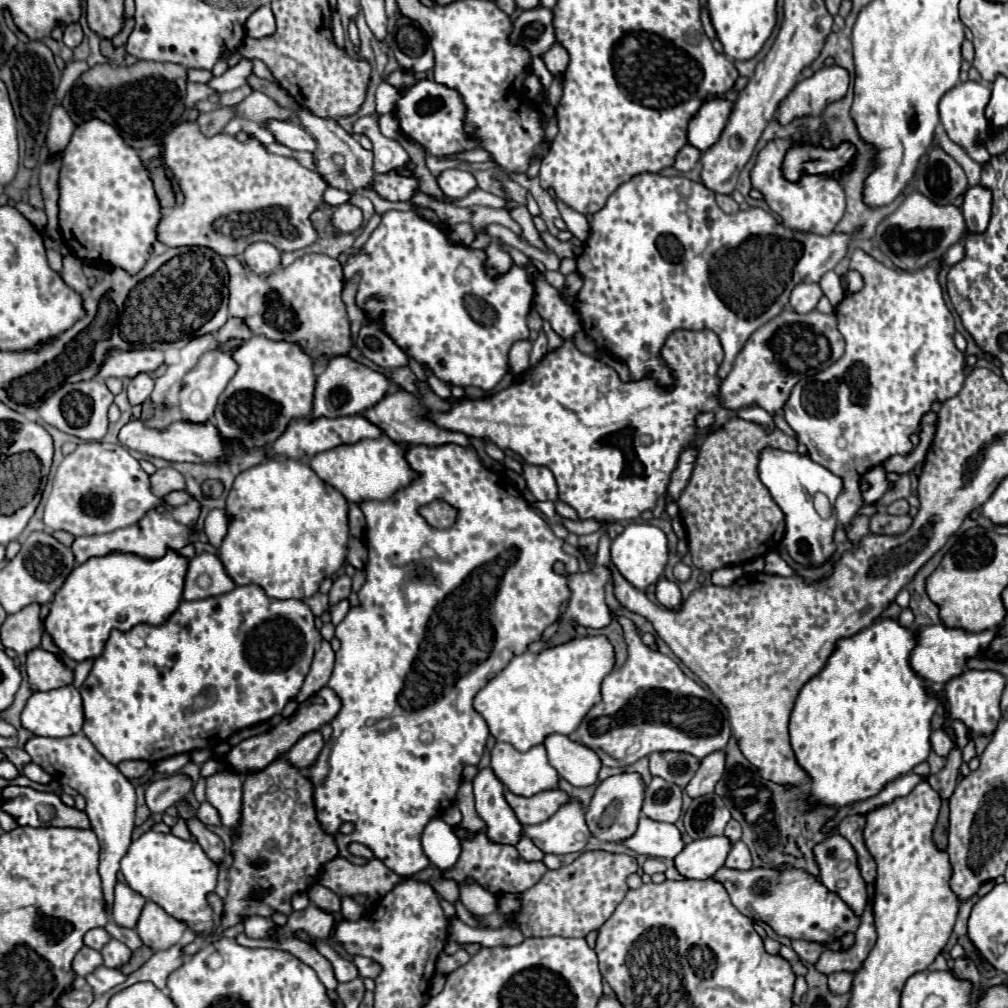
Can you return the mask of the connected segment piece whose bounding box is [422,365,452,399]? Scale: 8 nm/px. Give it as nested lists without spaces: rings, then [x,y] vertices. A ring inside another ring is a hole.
[[[422,365],[422,369],[424,369],[424,373],[426,373],[426,381],[428,381],[428,385],[432,387],[432,391],[438,395],[438,397],[442,397],[442,399],[448,399],[452,393],[450,393],[450,387],[446,385],[446,383],[442,383],[426,365]]]

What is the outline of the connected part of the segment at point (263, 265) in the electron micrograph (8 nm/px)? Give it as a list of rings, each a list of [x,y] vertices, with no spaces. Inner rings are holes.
[[[256,241],[248,245],[242,257],[256,275],[268,275],[280,265],[280,251],[266,241]]]

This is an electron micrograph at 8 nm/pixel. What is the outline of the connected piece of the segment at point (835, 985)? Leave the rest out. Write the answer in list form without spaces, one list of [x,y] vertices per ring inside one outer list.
[[[840,971],[840,973],[828,975],[828,989],[834,995],[844,995],[844,993],[850,991],[850,987],[852,987],[852,975],[850,973]]]

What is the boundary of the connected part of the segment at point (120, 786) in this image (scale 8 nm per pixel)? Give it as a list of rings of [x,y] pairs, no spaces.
[[[76,733],[76,735],[60,737],[60,739],[34,735],[26,741],[24,751],[56,783],[76,789],[86,799],[86,815],[90,817],[92,829],[100,841],[100,877],[102,877],[102,887],[104,887],[104,899],[108,907],[112,907],[120,859],[126,855],[130,841],[132,841],[134,815],[136,815],[134,785],[118,771],[116,765],[108,763],[98,753],[98,749],[90,743],[90,739],[84,733]]]

